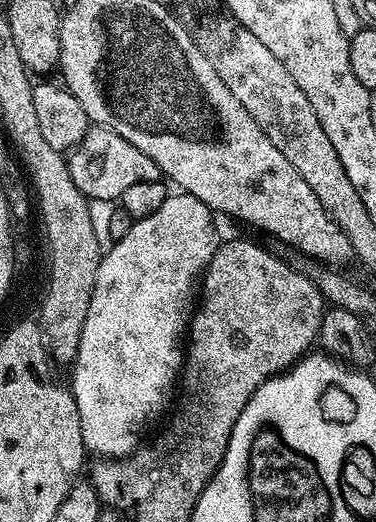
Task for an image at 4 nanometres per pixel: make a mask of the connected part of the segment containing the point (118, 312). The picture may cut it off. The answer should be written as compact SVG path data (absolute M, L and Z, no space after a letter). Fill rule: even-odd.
M153 215L138 218L132 222L124 239L114 242L111 249L100 258L97 282L94 284L93 298L90 299L89 312L86 315L85 326L82 327L81 343L78 344L78 353L72 364L73 383L71 390L78 407L81 418L82 441L88 452L95 452L96 456L105 459L125 459L140 446L141 433L147 425L153 422L163 411L165 403L172 397L177 389L177 382L181 377L181 370L185 360L185 334L189 329L190 318L193 313L191 296L196 296L199 278L206 270L208 262L219 246L219 233L217 229L167 229L167 221L155 221Z

